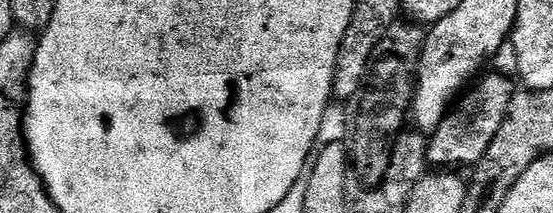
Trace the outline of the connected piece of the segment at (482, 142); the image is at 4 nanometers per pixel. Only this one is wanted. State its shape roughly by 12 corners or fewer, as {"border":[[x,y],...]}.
{"border":[[490,72],[429,135],[431,167],[488,152],[515,83]]}

